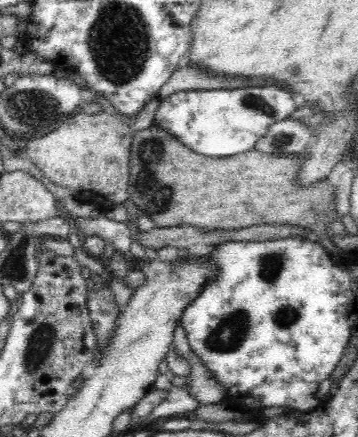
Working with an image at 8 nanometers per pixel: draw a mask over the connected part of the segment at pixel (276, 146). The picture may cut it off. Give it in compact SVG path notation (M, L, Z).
M290 118L272 123L267 133L254 145L267 153L301 153L307 141L313 137L313 126L301 124Z

